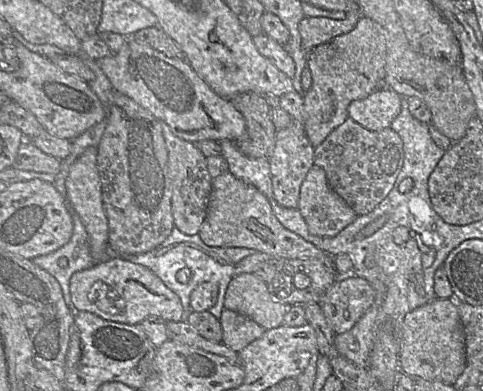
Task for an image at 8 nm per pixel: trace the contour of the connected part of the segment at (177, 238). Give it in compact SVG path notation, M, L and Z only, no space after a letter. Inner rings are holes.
M174 226L171 234L156 249L150 252L121 258L143 265L153 271L164 284L180 298L184 310L185 322L187 322L188 315L192 311L190 305L191 292L201 283L217 283L219 285L218 299L216 304L208 311L220 320L224 309L224 298L228 284L235 276L235 265L229 262L229 258L225 253L225 248L207 246L202 241L199 234L187 235ZM184 268L189 268L191 270L191 278L186 284L180 283L177 280L177 273Z

